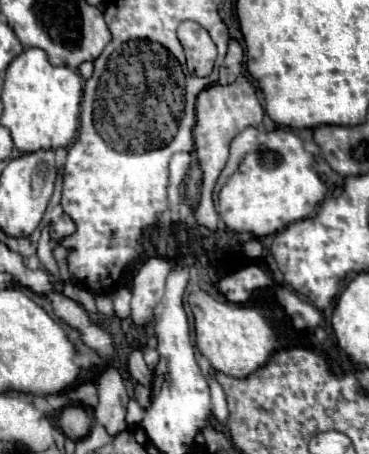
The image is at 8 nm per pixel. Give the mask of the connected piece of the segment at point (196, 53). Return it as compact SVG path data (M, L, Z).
M184 21L178 27L178 39L182 43L184 55L188 59L188 69L196 77L206 77L212 71L216 59L216 47L208 31L194 21Z

